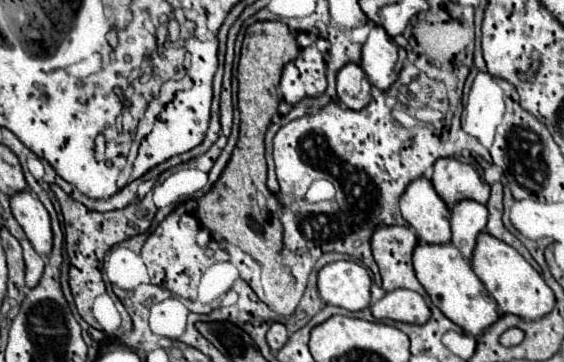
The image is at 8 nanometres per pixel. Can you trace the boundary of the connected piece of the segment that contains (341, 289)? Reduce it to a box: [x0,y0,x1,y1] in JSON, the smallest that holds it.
[319,261,371,311]

